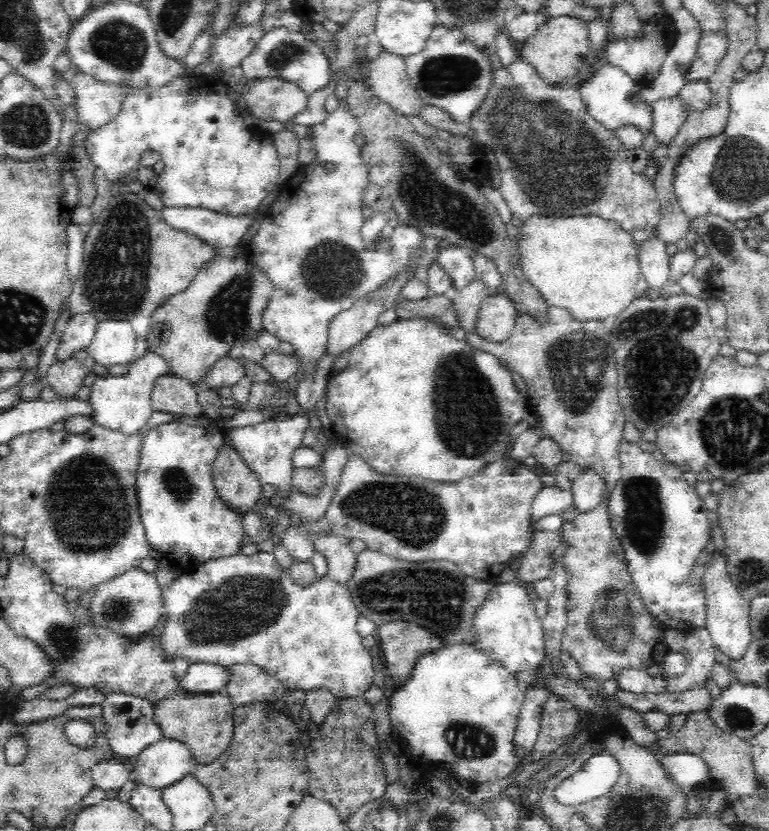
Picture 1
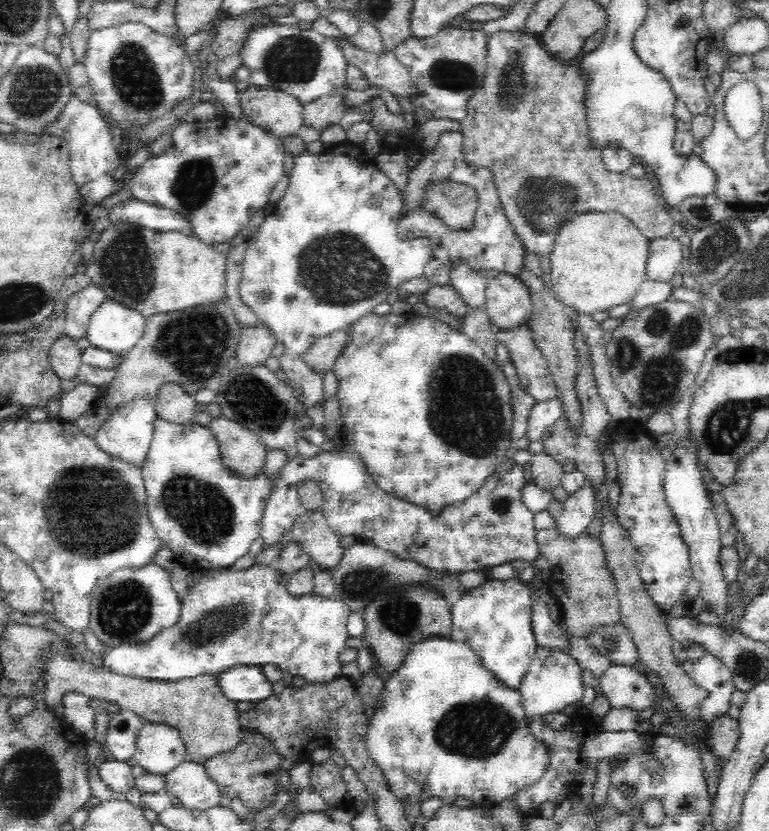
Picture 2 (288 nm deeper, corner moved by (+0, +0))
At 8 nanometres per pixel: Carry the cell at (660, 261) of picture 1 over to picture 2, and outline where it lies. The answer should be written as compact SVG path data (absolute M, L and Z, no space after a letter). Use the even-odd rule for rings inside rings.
M664 238L648 242L648 262L646 262L646 280L664 282L672 280L678 272L678 264L684 260L686 248L678 238Z

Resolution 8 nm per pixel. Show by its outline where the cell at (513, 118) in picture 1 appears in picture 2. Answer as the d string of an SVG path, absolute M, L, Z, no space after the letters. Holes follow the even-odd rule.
M516 30L496 32L490 36L484 86L470 98L468 114L460 122L460 132L464 138L464 160L476 166L488 166L494 172L506 218L526 250L536 256L548 258L556 232L580 214L618 212L650 242L670 238L670 232L676 226L670 216L670 208L656 194L654 184L646 176L632 178L628 172L610 172L606 168L602 148L592 142L588 126L588 84L580 66L564 66L554 60L540 46L536 34Z

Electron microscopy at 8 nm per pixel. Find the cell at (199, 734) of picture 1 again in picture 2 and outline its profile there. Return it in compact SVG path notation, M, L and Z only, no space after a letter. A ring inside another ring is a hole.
M40 648L36 652L36 664L40 670L38 678L44 682L44 704L54 716L64 716L64 696L72 692L84 694L90 700L98 698L102 700L102 704L114 702L120 706L120 710L132 710L140 714L148 724L166 724L170 728L176 728L186 744L186 762L194 764L204 764L212 756L230 752L242 742L238 704L222 696L214 676L182 678L176 682L124 676L106 668L96 668L66 650L52 648Z

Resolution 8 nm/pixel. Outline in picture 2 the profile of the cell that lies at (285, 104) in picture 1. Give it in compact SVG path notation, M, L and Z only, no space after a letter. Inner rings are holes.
M250 86L244 94L240 94L240 106L242 106L246 122L250 122L258 128L264 128L268 132L274 132L280 140L296 136L296 130L304 124L304 104L286 92Z

